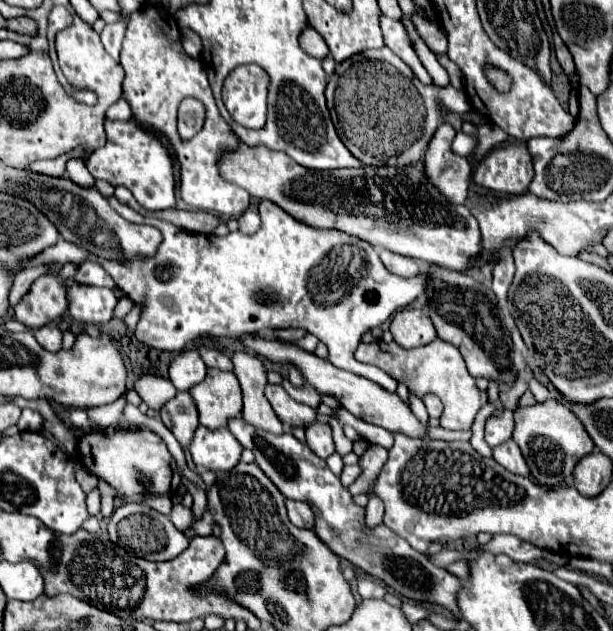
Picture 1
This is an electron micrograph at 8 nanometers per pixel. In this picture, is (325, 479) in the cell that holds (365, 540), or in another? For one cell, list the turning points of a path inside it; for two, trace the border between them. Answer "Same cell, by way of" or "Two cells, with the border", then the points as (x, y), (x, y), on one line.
Same cell, by way of (338, 521), (337, 483)

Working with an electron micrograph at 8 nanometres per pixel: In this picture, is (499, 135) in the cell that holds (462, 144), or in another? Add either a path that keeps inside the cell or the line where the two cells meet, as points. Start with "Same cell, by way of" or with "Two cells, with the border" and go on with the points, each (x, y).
Two cells, with the border (461, 130), (466, 135), (471, 136), (471, 138), (475, 138), (475, 142), (477, 142), (477, 145), (471, 152), (470, 157)

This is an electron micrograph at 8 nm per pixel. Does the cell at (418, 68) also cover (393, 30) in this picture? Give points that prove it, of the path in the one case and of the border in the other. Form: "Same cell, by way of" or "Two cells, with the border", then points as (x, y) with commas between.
Same cell, by way of (405, 49)

